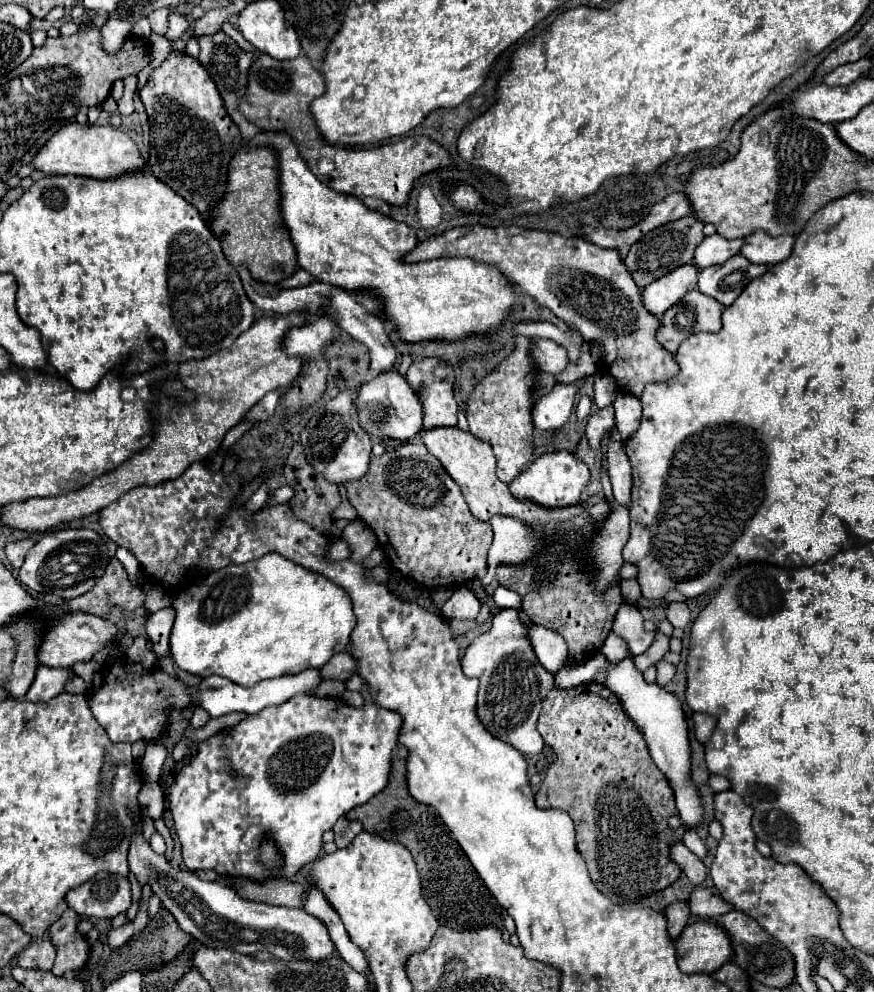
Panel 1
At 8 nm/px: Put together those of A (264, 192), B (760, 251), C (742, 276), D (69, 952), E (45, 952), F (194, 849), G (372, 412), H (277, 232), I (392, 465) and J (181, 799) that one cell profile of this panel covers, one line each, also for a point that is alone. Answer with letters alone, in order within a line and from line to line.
A H
B
C
D
E
F J
G
I

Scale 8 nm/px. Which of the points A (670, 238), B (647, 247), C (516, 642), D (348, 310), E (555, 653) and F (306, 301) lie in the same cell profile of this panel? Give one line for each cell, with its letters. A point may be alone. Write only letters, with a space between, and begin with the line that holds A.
A B
C
D F
E

